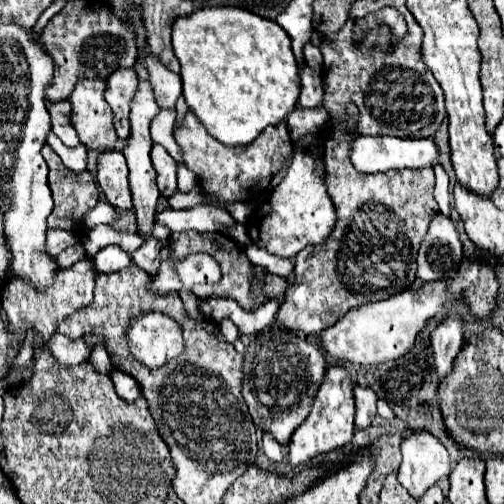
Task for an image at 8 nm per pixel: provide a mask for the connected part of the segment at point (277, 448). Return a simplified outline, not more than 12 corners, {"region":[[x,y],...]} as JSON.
{"region":[[264,433],[266,457],[274,463],[282,461],[282,445],[270,433]]}

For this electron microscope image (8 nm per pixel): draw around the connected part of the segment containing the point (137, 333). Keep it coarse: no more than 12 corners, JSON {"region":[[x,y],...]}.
{"region":[[144,313],[128,329],[128,347],[146,367],[182,353],[182,327]]}

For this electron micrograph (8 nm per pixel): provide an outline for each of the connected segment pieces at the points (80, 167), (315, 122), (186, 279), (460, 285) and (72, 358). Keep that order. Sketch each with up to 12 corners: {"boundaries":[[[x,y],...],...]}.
{"boundaries":[[[54,133],[46,135],[46,145],[58,153],[70,171],[86,169],[86,147],[62,145]],[[298,107],[288,121],[296,143],[308,133],[320,133],[328,123],[326,109]],[[188,255],[176,263],[182,301],[190,317],[202,319],[196,283],[216,283],[220,267],[214,257]],[[463,258],[454,279],[420,283],[362,305],[320,333],[340,361],[378,365],[406,355],[444,303],[480,321],[498,279]],[[56,333],[50,353],[62,365],[80,365],[90,357],[84,337],[72,341]]]}

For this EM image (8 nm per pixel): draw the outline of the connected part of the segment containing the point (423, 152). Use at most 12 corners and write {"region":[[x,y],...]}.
{"region":[[356,137],[358,173],[422,169],[438,161],[434,139]]}

